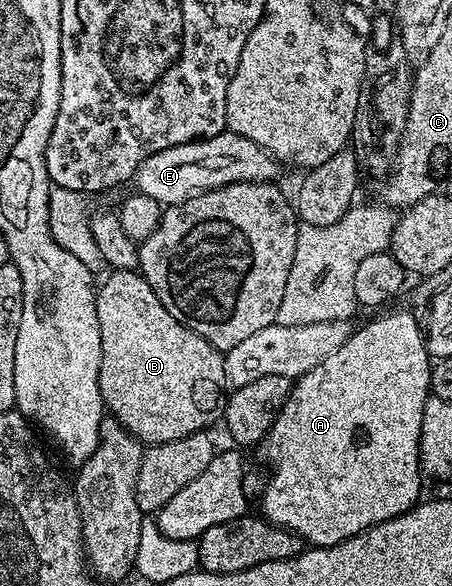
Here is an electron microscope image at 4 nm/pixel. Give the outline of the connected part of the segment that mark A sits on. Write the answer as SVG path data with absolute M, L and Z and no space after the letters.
M384 311L384 312L383 312L383 313L382 313L382 314L379 314L379 315L383 315L383 314L384 314L384 316L379 316L379 317L377 317L377 318L376 318L376 320L371 320L371 321L369 321L369 322L368 322L368 324L363 324L363 325L361 325L361 326L360 326L360 328L359 328L359 325L358 325L358 327L356 327L356 328L355 328L355 329L354 329L354 331L352 331L352 334L351 334L351 336L350 336L350 338L348 338L348 340L347 340L347 341L345 341L345 342L344 342L344 344L342 344L342 345L341 345L341 346L337 346L337 350L333 350L333 354L329 354L329 358L325 358L325 362L321 362L321 363L320 363L320 364L318 364L318 365L317 365L317 366L313 366L313 370L309 370L309 374L305 374L305 375L304 375L304 376L300 376L300 377L298 377L298 379L296 379L296 380L295 380L295 381L294 381L294 383L292 383L292 386L291 386L291 393L290 393L290 394L289 394L289 398L288 398L288 399L287 399L287 401L286 401L286 402L285 402L285 406L284 406L284 407L283 407L283 408L282 408L282 409L281 409L281 410L280 410L280 412L279 412L279 413L278 413L278 414L277 414L277 418L276 418L276 419L275 419L275 421L274 421L274 422L273 422L273 426L272 426L272 427L271 427L271 429L269 429L269 430L268 430L268 431L267 431L267 437L265 437L265 439L263 439L263 443L262 443L262 445L261 445L261 451L263 451L263 456L264 456L264 458L265 458L265 459L267 459L267 464L268 464L268 466L269 466L269 467L271 467L271 485L269 485L269 486L268 486L268 488L267 488L267 489L265 489L265 490L264 490L264 492L263 492L263 509L261 509L261 515L262 515L262 517L263 517L263 519L265 519L265 520L268 520L268 522L270 522L270 523L271 523L271 524L276 524L276 525L277 525L277 527L279 527L279 528L288 528L288 529L289 529L289 530L290 530L290 532L296 532L296 533L297 533L297 535L298 535L298 536L299 536L299 537L300 537L300 538L302 538L302 539L303 539L303 541L304 541L304 542L306 542L306 543L307 543L307 544L308 544L308 545L310 545L310 547L312 547L312 548L328 548L328 547L329 547L329 546L337 546L337 542L345 542L345 541L346 541L346 540L348 540L348 539L349 539L349 538L353 538L353 537L354 537L354 536L356 536L356 535L357 535L357 534L361 534L361 533L362 533L362 532L363 532L363 531L364 531L364 530L365 530L365 529L367 529L367 528L372 528L372 527L373 527L373 526L377 526L377 525L378 525L378 524L380 524L380 523L381 523L381 522L385 522L385 521L386 521L386 520L388 520L388 519L389 519L389 518L397 518L397 517L398 517L398 516L400 516L400 515L401 515L401 514L405 514L405 513L406 513L406 512L408 512L408 510L409 510L409 509L411 509L411 508L413 508L413 507L415 507L415 505L416 505L416 504L418 504L418 503L420 503L420 500L421 500L421 496L419 496L419 487L421 487L421 486L422 486L422 484L423 484L423 483L425 483L425 477L424 477L424 475L423 475L423 473L422 473L422 471L421 471L421 469L420 469L420 466L419 466L419 439L420 439L420 438L421 438L421 418L422 418L422 417L423 417L423 411L424 411L424 410L425 410L425 402L426 402L426 401L427 401L427 397L428 397L428 396L430 396L430 395L431 395L431 366L432 366L432 363L433 363L433 358L432 358L432 356L430 356L430 355L429 355L429 353L427 353L427 341L426 341L426 339L425 339L425 332L424 332L424 329L423 329L423 328L422 328L422 327L421 327L421 324L420 324L420 321L419 321L419 324L418 324L418 322L417 322L417 321L415 321L415 316L414 316L414 314L413 314L413 313L411 313L411 312L387 312L387 313L386 313L386 312L387 312L387 311Z

